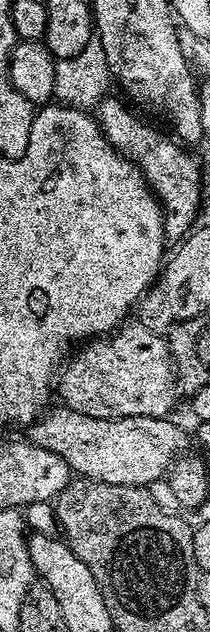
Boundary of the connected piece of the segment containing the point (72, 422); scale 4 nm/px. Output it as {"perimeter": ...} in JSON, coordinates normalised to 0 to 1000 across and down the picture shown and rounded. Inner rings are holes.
{"perimeter":[[[267,641],[214,663],[210,658],[176,661],[143,679],[143,695],[176,707],[295,723],[367,753],[433,763],[686,771],[795,753],[819,728],[876,701],[871,685],[810,665],[800,660],[738,663],[710,657],[567,665],[471,663]],[[600,722],[629,726],[610,737],[586,729]]]}

